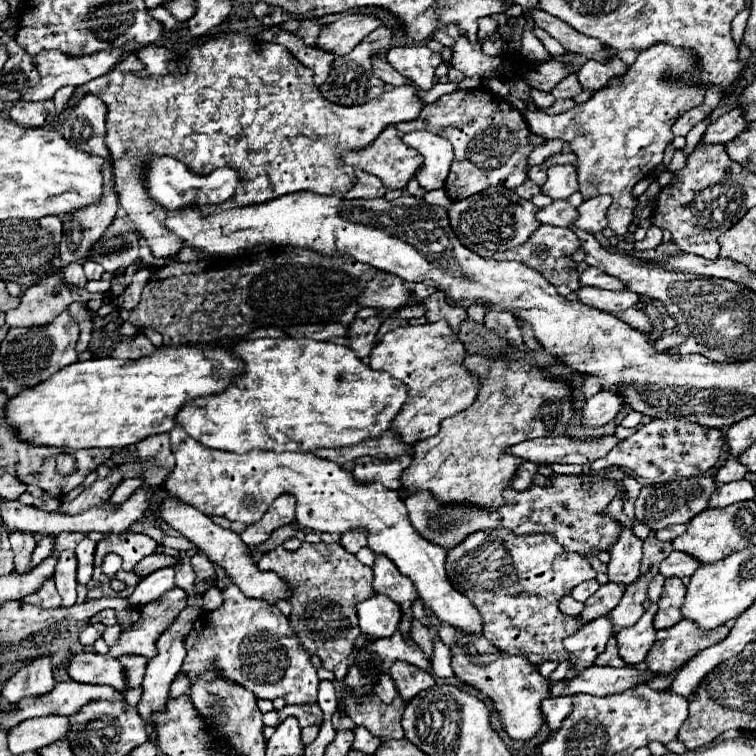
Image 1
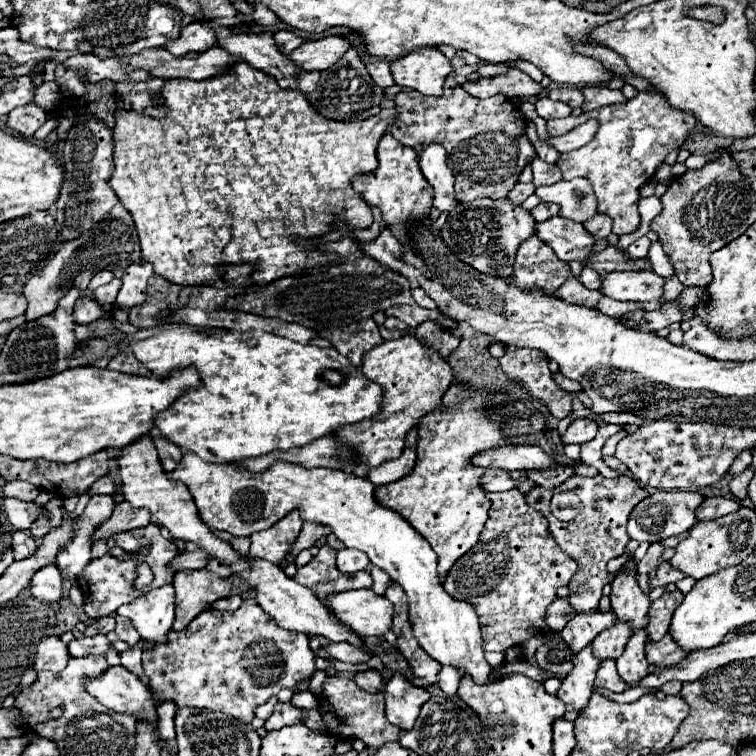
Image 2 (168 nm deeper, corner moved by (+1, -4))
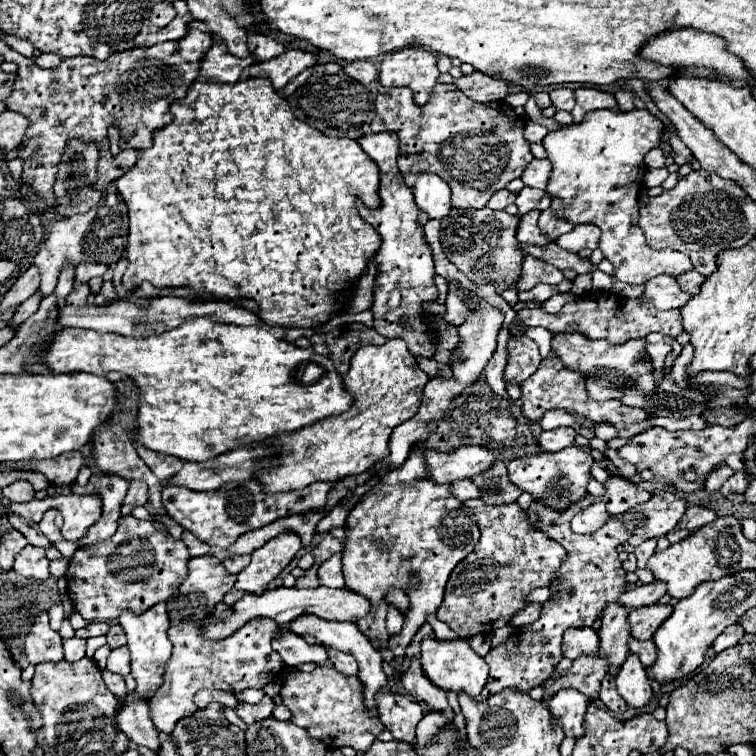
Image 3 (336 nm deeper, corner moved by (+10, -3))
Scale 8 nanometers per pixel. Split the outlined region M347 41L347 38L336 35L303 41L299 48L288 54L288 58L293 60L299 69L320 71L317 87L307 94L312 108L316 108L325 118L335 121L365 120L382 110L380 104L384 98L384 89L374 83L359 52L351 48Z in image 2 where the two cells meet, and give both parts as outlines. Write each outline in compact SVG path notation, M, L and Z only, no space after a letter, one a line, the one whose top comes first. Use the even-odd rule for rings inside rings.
M336 35L303 41L299 48L288 54L288 58L305 71L328 70L351 49L347 41L347 38Z
M351 48L331 68L320 71L317 87L307 94L312 108L316 108L325 118L335 121L365 120L378 114L382 110L380 104L384 98L384 89L374 83L363 61L359 52Z

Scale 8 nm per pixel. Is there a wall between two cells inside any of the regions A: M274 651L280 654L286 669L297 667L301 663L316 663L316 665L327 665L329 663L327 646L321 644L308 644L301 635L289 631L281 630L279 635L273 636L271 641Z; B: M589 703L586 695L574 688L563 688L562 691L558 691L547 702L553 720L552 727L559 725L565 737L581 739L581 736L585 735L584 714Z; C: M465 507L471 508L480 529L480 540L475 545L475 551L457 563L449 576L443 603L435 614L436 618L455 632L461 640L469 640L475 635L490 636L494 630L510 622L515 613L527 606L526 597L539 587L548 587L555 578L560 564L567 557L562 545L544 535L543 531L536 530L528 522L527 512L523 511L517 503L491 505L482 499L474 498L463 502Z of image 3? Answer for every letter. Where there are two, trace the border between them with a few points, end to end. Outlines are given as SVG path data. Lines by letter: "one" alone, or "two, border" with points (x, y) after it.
A: one
B: one
C: one

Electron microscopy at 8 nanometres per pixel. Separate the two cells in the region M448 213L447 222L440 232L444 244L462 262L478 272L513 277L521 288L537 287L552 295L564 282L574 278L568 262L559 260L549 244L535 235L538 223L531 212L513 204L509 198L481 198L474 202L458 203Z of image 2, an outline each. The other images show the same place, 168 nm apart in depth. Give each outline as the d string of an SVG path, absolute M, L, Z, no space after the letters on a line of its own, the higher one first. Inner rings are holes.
M481 198L474 202L458 203L448 211L447 222L441 228L444 244L462 262L469 264L482 274L512 277L512 266L519 245L535 235L537 221L530 211L513 204L509 198Z
M533 235L519 245L512 266L512 277L521 288L537 287L554 295L574 275L568 262L559 260L549 244Z

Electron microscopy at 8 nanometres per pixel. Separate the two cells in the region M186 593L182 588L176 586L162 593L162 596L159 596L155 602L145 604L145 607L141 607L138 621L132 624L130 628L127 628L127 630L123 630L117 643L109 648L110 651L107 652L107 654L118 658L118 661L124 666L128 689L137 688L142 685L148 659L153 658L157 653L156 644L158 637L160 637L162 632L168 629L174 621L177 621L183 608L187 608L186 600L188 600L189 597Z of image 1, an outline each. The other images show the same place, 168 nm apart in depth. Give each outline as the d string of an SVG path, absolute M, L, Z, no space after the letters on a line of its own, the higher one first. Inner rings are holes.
M176 586L159 596L155 602L141 607L140 618L127 630L123 630L108 655L119 658L124 654L139 654L146 659L153 658L156 653L158 637L177 621L183 608L187 608L186 594L182 588Z
M124 654L118 658L124 666L127 678L127 688L137 688L142 685L148 659L139 654Z

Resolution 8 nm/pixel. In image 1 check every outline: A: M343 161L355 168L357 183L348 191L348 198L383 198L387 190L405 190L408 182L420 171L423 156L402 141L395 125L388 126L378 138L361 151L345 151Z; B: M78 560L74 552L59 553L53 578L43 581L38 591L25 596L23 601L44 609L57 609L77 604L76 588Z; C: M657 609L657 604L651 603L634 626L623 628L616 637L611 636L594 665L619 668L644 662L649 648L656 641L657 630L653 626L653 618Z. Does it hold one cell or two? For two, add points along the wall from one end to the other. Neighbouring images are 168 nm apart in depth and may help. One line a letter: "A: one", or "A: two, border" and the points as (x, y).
A: two, border (355, 169), (357, 167), (374, 175), (387, 189)
B: two, border (53, 578), (58, 592), (63, 606)
C: two, border (616, 637), (617, 653), (625, 664)

